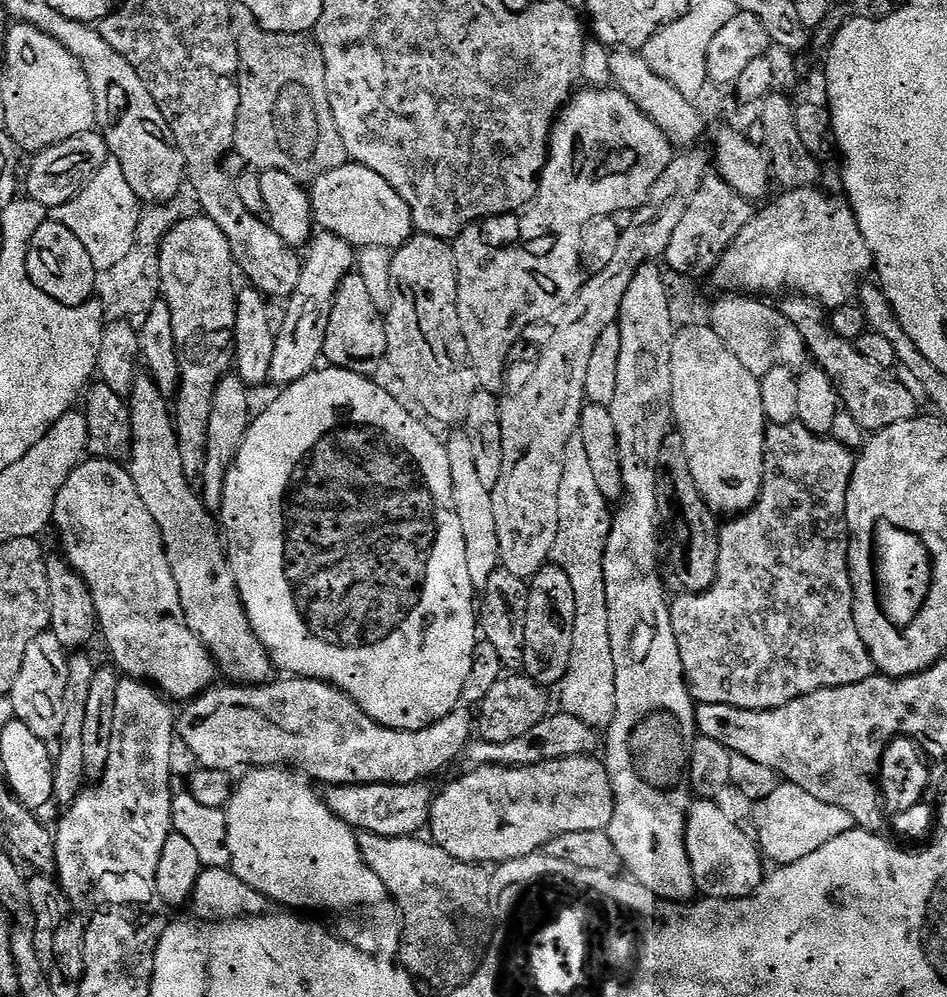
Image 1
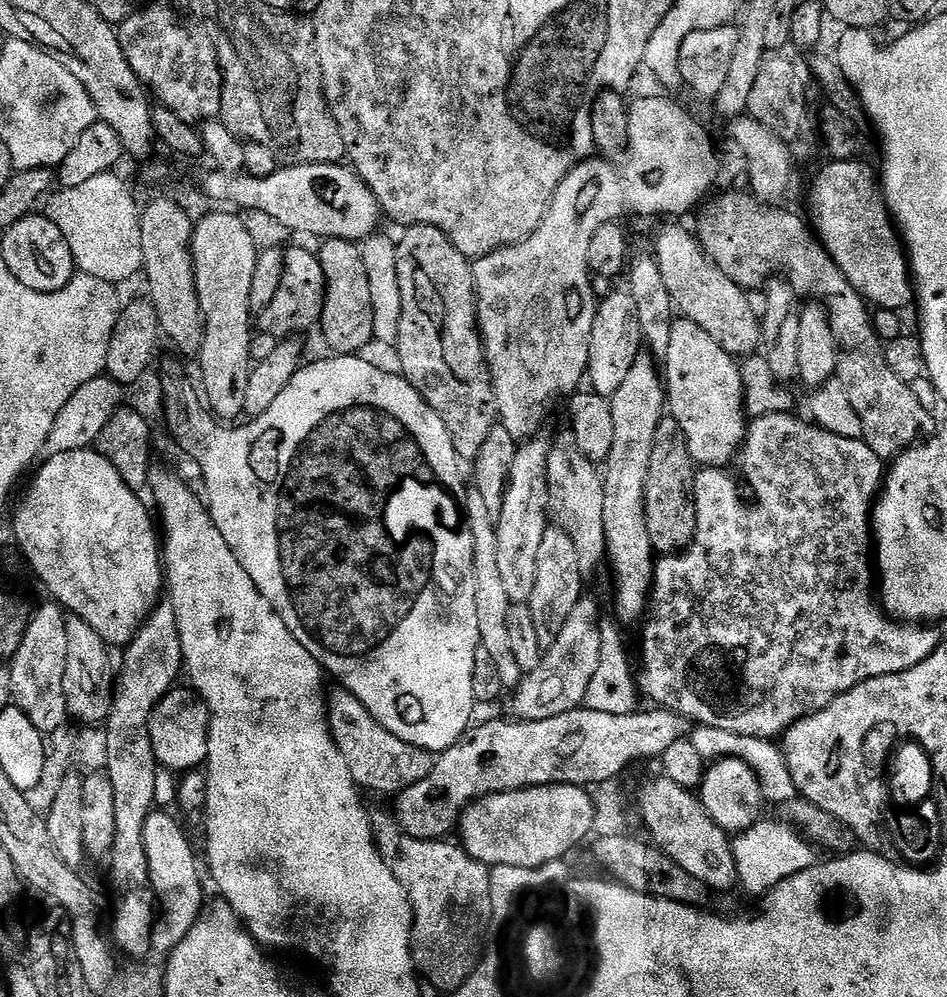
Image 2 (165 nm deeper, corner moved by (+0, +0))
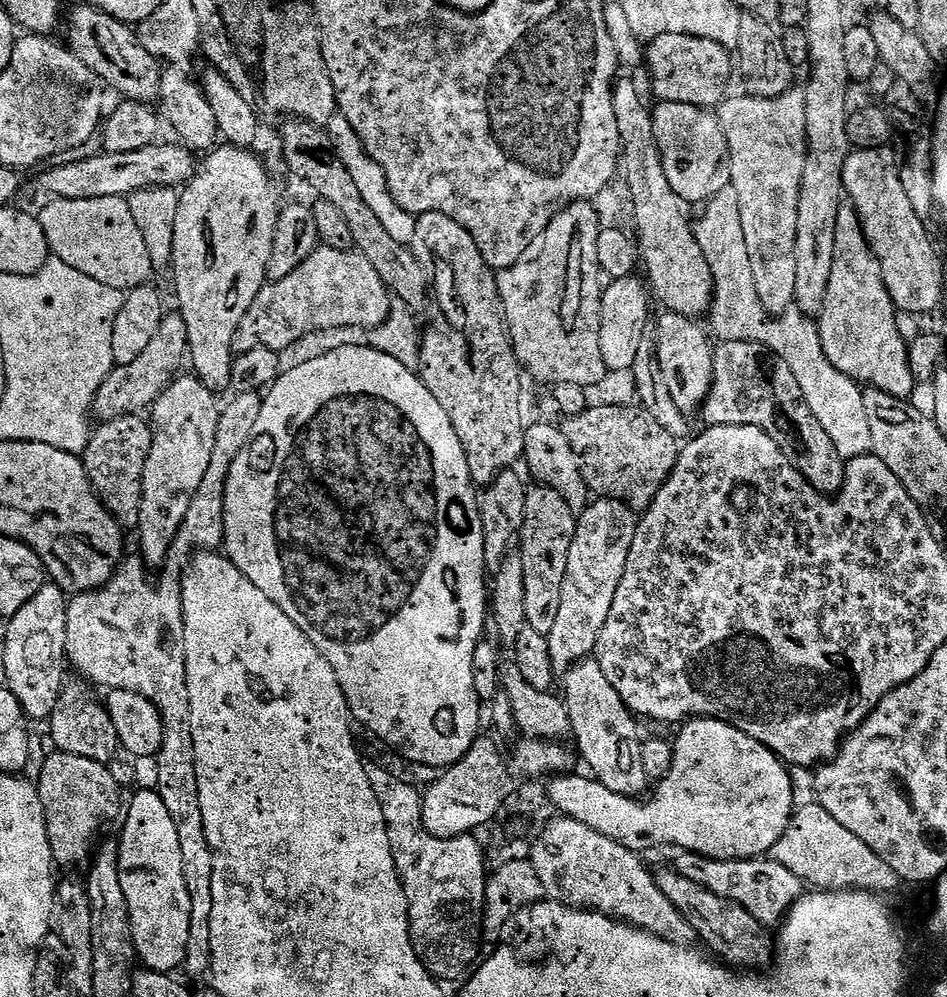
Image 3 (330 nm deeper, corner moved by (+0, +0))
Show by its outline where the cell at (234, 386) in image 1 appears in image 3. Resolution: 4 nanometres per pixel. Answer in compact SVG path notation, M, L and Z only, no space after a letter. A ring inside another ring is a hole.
M227 142L207 153L202 160L202 171L183 185L178 202L178 219L174 222L174 250L170 273L176 283L178 311L186 322L188 354L194 375L207 388L221 390L232 383L234 353L232 343L238 322L246 318L250 302L258 298L268 280L270 249L274 246L274 230L280 217L281 205L276 204L276 188L255 156L255 151L235 148Z

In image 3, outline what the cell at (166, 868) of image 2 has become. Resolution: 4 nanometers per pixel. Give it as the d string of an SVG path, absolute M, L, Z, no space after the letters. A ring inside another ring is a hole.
M140 790L135 794L129 804L127 801L122 816L124 829L118 835L120 877L130 910L132 937L145 969L172 974L184 967L186 946L190 942L192 894L186 884L178 829L174 827L174 818L170 818L170 810L166 810L166 802L162 802L156 790Z

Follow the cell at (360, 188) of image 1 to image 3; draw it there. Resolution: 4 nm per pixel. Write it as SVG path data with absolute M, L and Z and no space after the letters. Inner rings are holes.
M157 142L146 146L142 150L130 150L130 154L110 154L109 152L101 152L94 158L83 159L82 162L71 163L70 166L58 166L57 168L49 167L41 176L36 176L32 180L32 185L27 185L28 200L32 204L36 204L37 209L47 208L50 202L55 200L81 200L82 198L125 198L132 196L138 190L146 190L147 188L176 188L183 186L197 175L198 160L189 149L185 148L179 142L171 142L172 144L163 144Z

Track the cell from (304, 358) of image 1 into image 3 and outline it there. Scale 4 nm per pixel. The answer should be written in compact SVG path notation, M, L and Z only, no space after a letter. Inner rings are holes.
M259 391L236 392L233 397L228 405L225 403L220 409L218 434L214 434L214 451L210 453L210 467L206 469L206 478L202 478L202 486L198 486L198 494L194 494L194 502L190 502L190 510L186 510L186 518L176 535L172 553L168 555L166 571L163 573L165 576L155 584L148 577L150 572L143 559L136 554L129 555L107 584L103 584L101 588L94 588L91 592L73 595L68 601L66 618L67 659L71 667L73 664L85 676L81 676L85 681L93 685L101 684L104 690L121 688L142 694L142 698L150 698L150 702L160 711L160 717L164 722L164 742L156 756L158 791L162 802L166 802L166 810L170 810L170 818L174 818L174 827L178 829L178 842L182 846L182 862L186 870L186 884L192 894L190 942L186 946L186 958L182 969L183 975L189 976L187 977L189 981L200 980L203 976L205 979L212 971L210 914L214 910L212 883L216 863L212 857L212 847L206 838L206 830L202 822L202 802L198 798L194 730L190 730L190 690L186 682L186 630L180 589L182 569L191 561L194 550L216 550L223 545L226 478L230 478L230 466L234 466L234 458L238 458L238 454L242 454L242 450L246 450L246 446L252 441L254 425L258 423L258 418L262 414L264 396Z

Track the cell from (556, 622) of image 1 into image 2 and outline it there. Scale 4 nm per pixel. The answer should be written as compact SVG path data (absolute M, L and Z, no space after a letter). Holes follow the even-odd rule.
M549 526L546 534L542 534L542 543L538 549L538 582L534 582L534 594L530 594L527 603L534 618L534 626L538 629L541 648L548 649L556 641L558 634L562 634L566 620L570 618L574 606L585 591L584 580L586 574L580 569L578 549L570 534L566 534L566 530L562 528Z

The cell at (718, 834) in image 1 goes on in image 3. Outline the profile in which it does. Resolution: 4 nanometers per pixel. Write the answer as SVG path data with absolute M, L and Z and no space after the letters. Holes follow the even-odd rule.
M595 658L580 661L566 673L563 680L562 696L568 705L571 735L576 736L584 760L588 763L587 771L598 783L606 786L606 790L614 790L614 794L643 797L649 791L650 779L640 757L644 740L636 725L639 723L626 702L618 698L618 690L610 686L610 678L606 678L600 661Z

